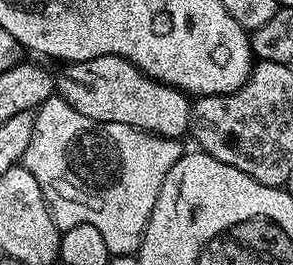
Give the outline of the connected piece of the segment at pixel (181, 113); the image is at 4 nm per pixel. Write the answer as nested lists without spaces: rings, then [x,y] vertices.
[[[101,56],[84,62],[73,62],[62,67],[55,79],[58,97],[64,98],[81,116],[89,116],[98,122],[109,124],[129,124],[147,134],[159,134],[163,138],[182,139],[188,133],[191,124],[192,99],[176,86],[167,86],[164,82],[153,80],[140,72],[132,62],[121,56]]]

